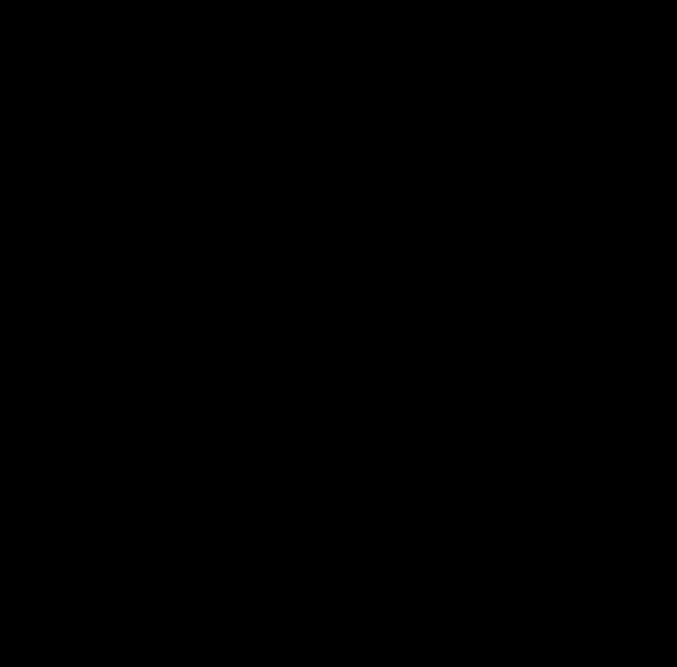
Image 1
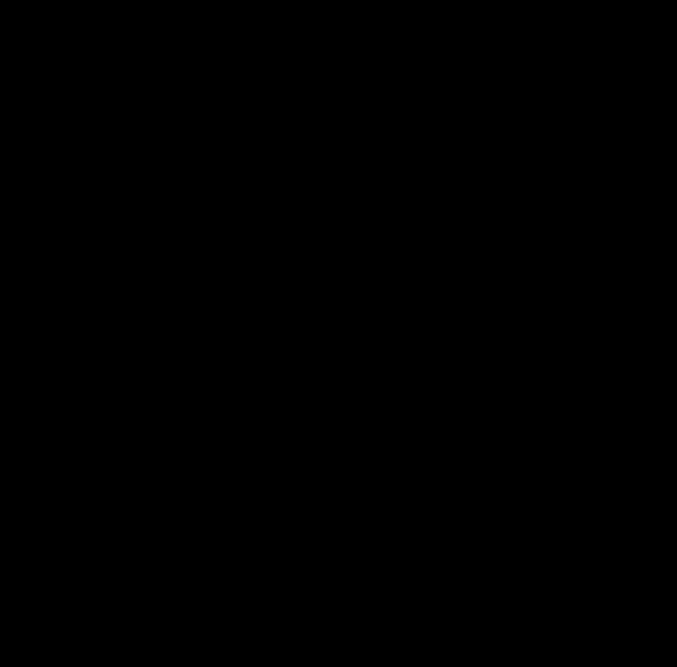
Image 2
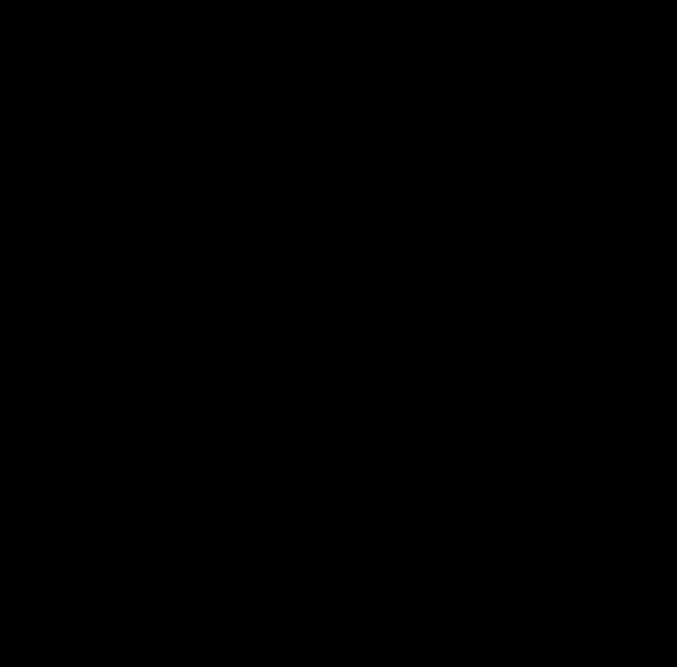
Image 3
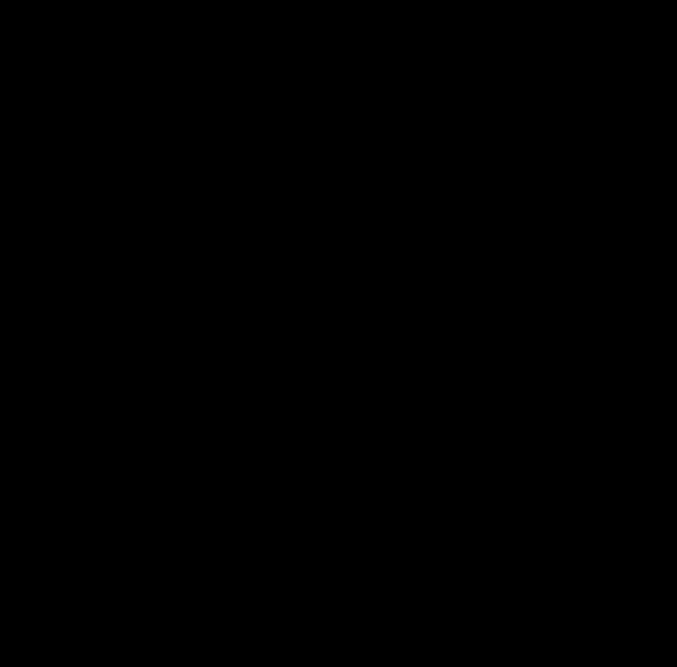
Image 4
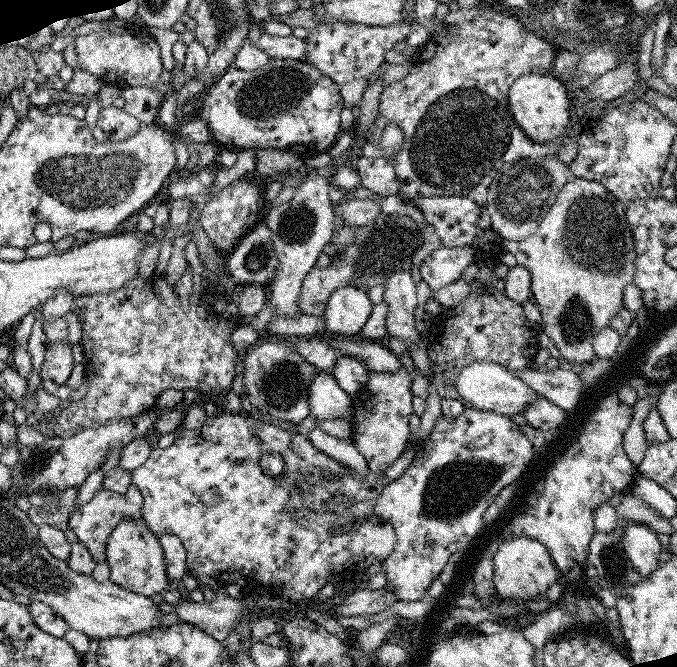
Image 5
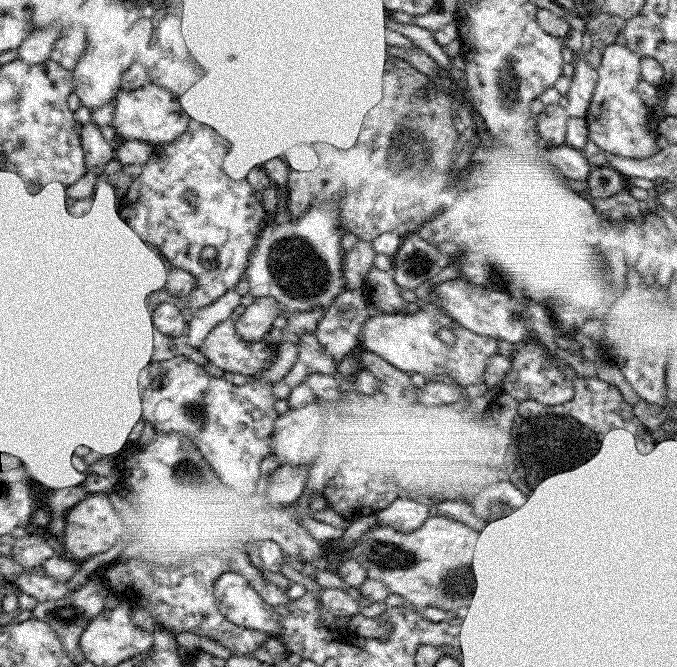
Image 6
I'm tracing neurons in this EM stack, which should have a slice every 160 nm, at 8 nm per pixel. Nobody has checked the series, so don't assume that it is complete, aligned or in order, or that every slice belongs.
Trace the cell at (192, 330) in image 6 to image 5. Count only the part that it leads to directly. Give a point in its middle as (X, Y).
(346, 451)

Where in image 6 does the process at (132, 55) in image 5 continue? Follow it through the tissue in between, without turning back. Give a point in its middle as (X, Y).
(620, 125)

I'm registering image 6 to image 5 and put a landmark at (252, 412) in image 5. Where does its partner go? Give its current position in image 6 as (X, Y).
(267, 234)

